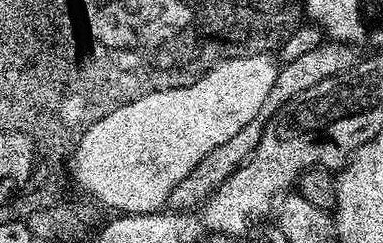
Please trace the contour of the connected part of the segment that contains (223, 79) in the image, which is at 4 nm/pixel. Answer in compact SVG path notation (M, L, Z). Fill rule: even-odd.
M270 53L246 58L228 59L215 65L191 86L175 89L156 89L153 93L142 93L132 103L104 115L100 123L92 123L78 141L72 152L76 159L76 177L73 184L86 185L86 189L98 193L107 210L123 213L157 213L170 200L170 193L220 143L228 143L240 127L261 114L272 83L276 83L280 65L273 61Z

